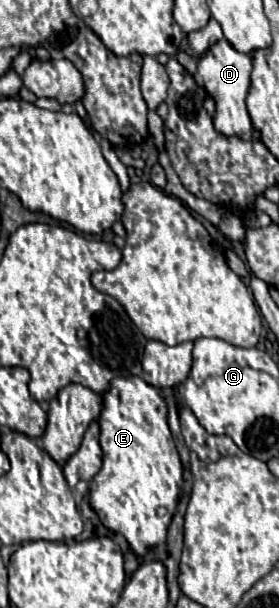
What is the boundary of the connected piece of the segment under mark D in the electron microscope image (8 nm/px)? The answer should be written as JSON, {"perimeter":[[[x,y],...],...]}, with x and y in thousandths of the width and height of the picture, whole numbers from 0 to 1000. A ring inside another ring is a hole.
{"perimeter":[[[792,64],[713,97],[706,123],[771,166],[763,206],[778,219],[806,225],[857,225],[871,232],[935,232],[935,219],[907,209],[878,176],[878,163],[900,140],[900,94],[842,84],[806,64]]]}

